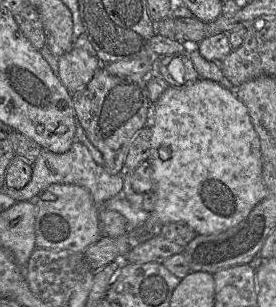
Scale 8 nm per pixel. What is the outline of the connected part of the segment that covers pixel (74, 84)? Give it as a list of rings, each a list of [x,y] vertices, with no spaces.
[[[75,46],[57,59],[58,77],[70,94],[85,87],[102,65],[96,55]]]

